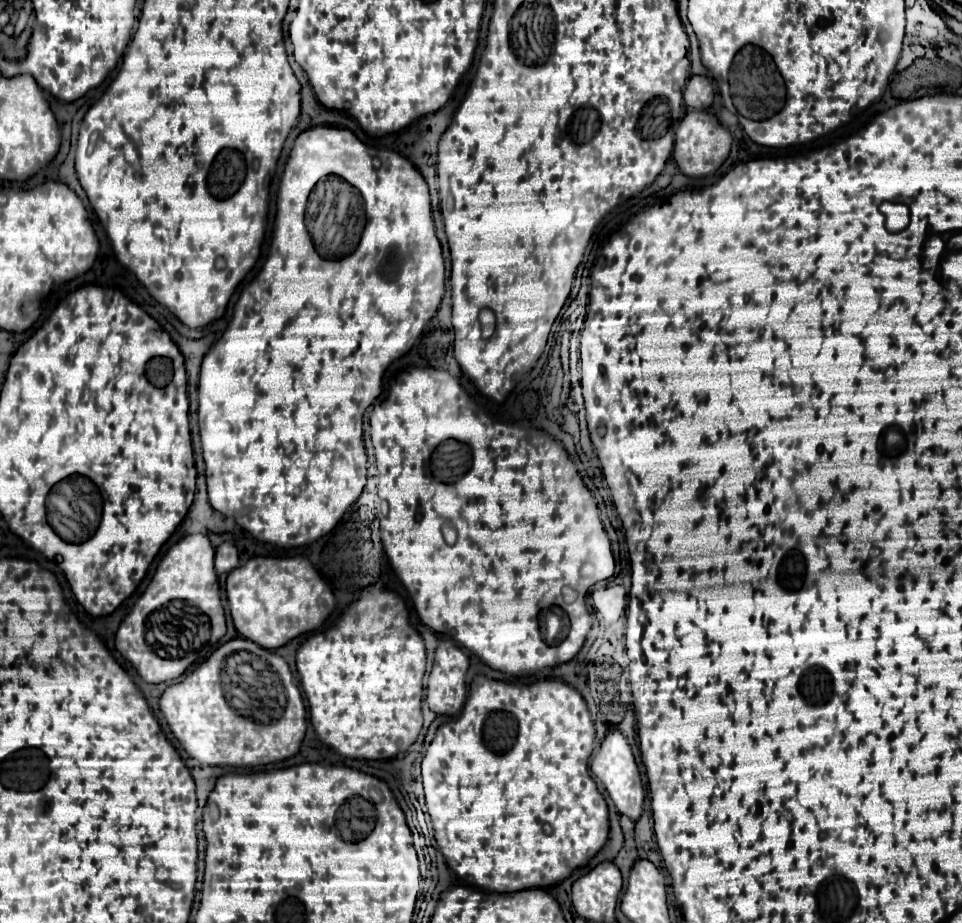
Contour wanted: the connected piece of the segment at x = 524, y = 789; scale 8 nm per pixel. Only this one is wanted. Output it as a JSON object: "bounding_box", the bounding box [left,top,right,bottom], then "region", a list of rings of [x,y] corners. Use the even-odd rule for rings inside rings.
{"bounding_box":[422,676,610,894],"region":[[[484,676],[474,678],[462,714],[456,720],[446,722],[438,728],[436,738],[428,746],[428,752],[422,760],[426,806],[434,824],[436,844],[442,856],[446,858],[446,864],[462,880],[500,894],[528,890],[528,888],[548,888],[566,880],[576,868],[586,866],[596,856],[596,852],[606,844],[610,830],[606,800],[602,794],[598,794],[598,788],[588,772],[588,758],[592,750],[594,750],[594,724],[590,720],[584,698],[572,686],[554,678],[538,680],[531,684],[498,682],[498,680],[488,680]]]}

